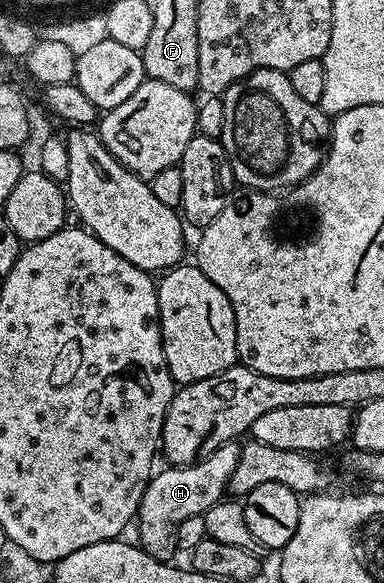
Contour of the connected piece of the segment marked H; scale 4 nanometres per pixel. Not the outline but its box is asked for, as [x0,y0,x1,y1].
[135,442,238,562]

